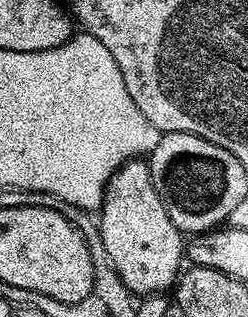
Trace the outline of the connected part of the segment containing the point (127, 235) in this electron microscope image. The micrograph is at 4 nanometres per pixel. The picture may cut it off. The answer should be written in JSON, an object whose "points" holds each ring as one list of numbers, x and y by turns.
{"points":[[130,159,112,175,98,209,98,223,112,269,131,293,143,298,152,292,167,293,175,285,182,271,180,256,182,260,186,240,170,222,170,214,154,190,147,159]]}

